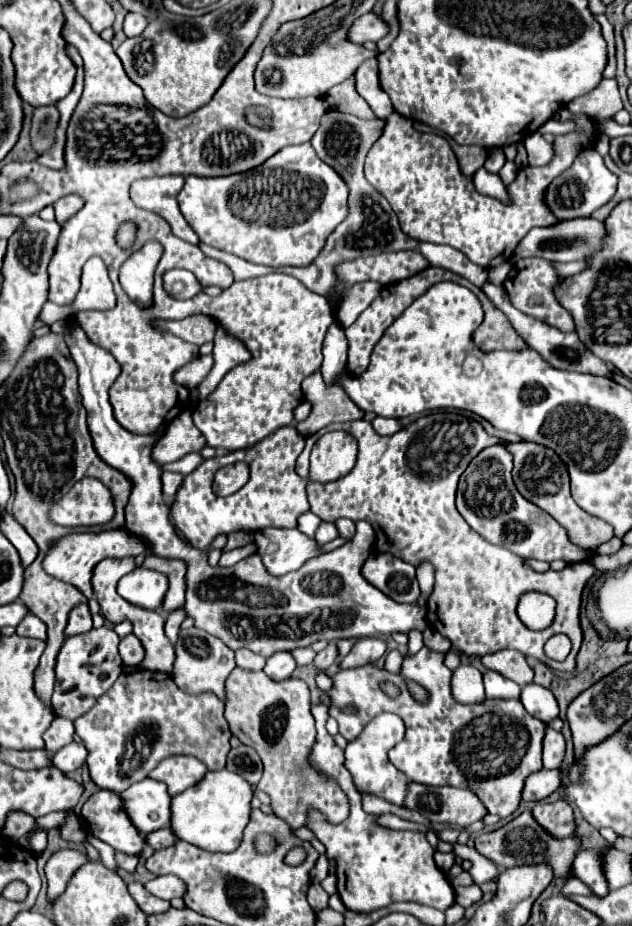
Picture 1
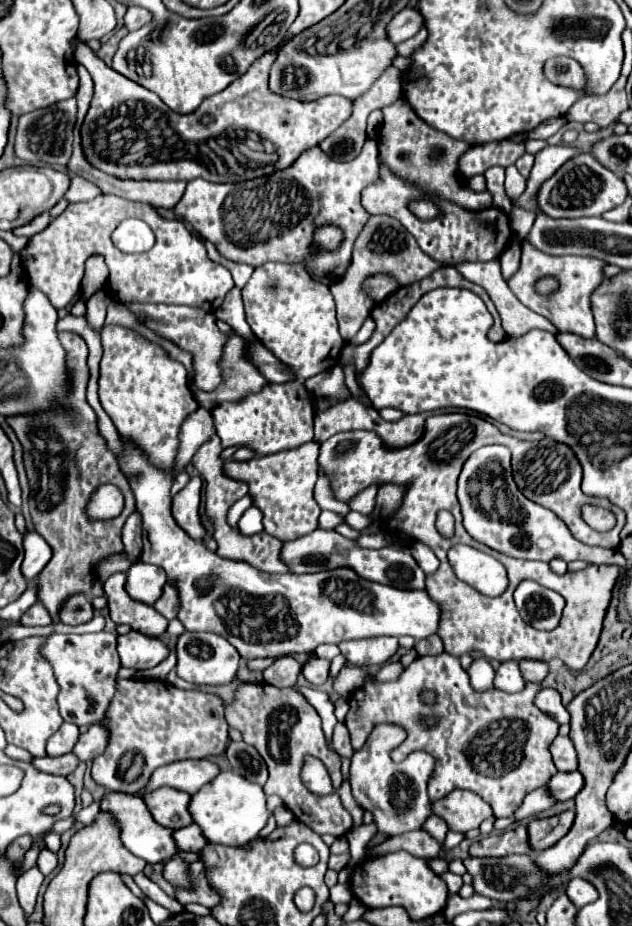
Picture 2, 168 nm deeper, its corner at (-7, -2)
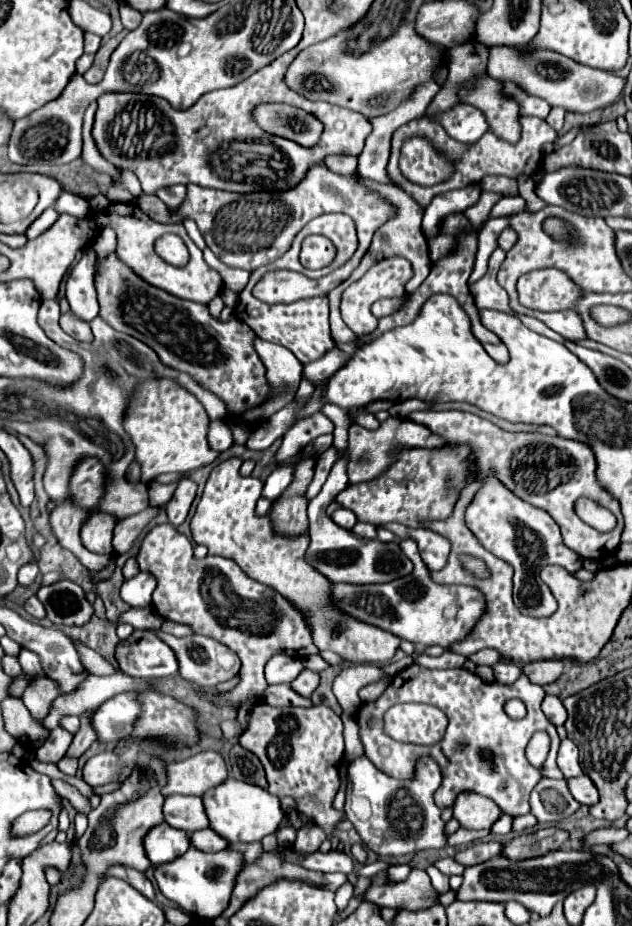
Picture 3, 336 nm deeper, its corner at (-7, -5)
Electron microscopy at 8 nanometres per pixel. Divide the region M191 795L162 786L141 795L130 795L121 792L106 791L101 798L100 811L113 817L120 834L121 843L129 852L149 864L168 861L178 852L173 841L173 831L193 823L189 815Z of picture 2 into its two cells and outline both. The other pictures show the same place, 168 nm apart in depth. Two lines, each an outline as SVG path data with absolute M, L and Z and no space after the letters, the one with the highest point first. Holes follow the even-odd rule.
M162 786L162 788L143 792L141 797L145 801L153 821L165 829L175 831L193 823L188 809L191 795L169 786Z
M106 791L99 804L101 812L112 815L113 821L115 821L115 825L119 830L121 843L125 845L125 848L131 854L138 856L149 864L168 861L176 857L175 854L178 852L178 848L176 848L173 841L172 834L174 830L165 829L165 827L153 821L153 817L141 795Z

